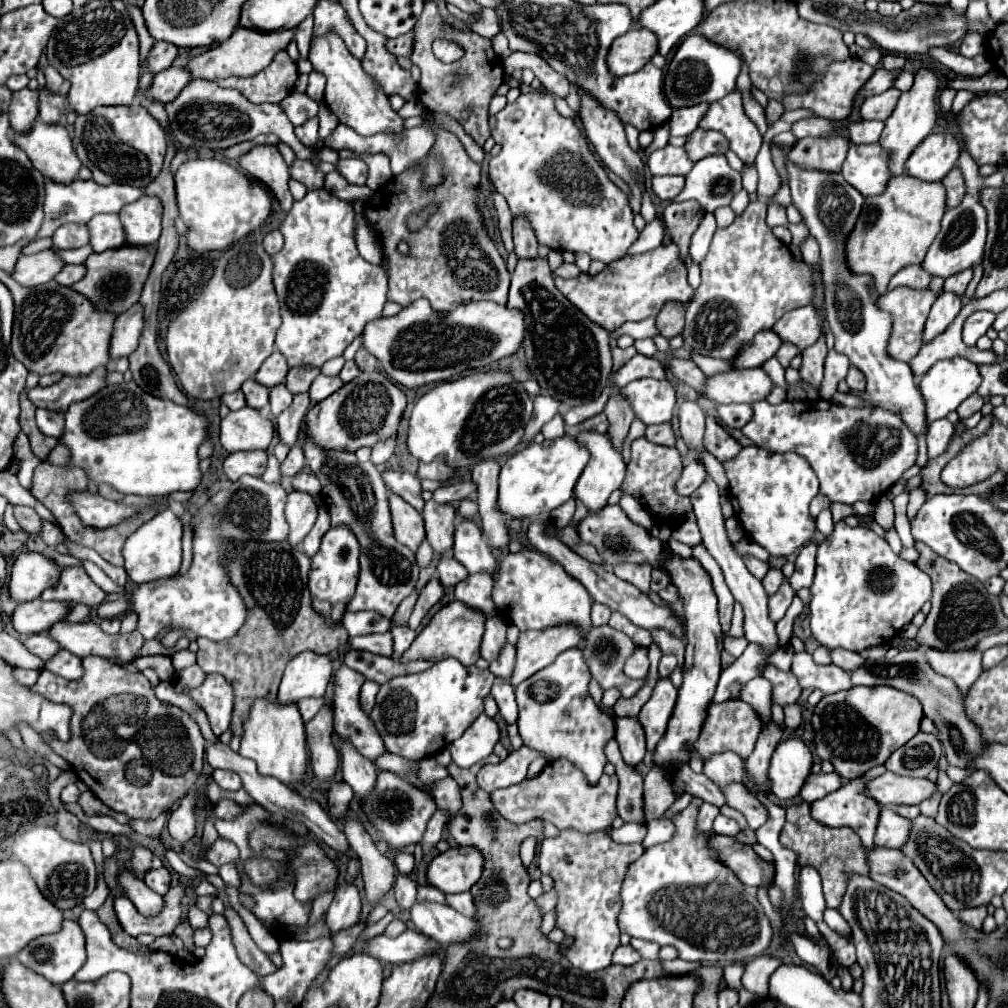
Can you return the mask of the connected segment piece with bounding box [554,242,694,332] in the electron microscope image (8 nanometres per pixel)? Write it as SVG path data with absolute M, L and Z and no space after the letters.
M674 242L660 244L658 248L644 254L634 254L634 256L616 260L596 276L582 272L580 276L570 280L554 278L554 282L556 282L556 288L574 306L578 306L578 310L586 318L606 328L608 332L614 332L624 322L656 316L666 302L678 300L686 304L694 296L694 290L686 280L686 266L680 260L680 250L678 246L674 246Z

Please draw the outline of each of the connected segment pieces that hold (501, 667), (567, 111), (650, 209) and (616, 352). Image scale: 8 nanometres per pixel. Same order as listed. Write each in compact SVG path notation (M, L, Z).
M506 642L500 650L500 656L490 664L490 672L496 676L496 678L502 678L506 680L514 668L514 658L516 658L516 648Z
M540 87L540 91L550 95L555 102L556 109L560 114L562 114L565 117L574 118L575 116L578 116L578 112L571 110L566 101L564 99L561 99L560 97L556 96L553 93L548 92L544 87Z
M648 190L642 192L642 216L644 216L646 222L650 222L650 220L656 216L656 208L654 208L654 204L652 204L652 198L650 198Z
M630 346L630 348L626 348L626 350L622 350L622 348L614 348L614 350L612 350L612 360L614 360L614 368L612 368L612 372L618 370L618 368L622 368L634 354L636 354L634 346Z

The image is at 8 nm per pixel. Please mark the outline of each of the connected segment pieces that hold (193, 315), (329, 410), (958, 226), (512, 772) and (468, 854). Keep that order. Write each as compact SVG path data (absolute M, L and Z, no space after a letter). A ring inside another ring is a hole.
M236 242L218 260L210 282L204 286L200 296L178 314L166 334L166 350L172 370L176 372L184 392L198 400L216 400L228 392L240 390L242 382L252 378L262 362L274 352L276 330L280 328L280 308L272 284L272 256L266 254L262 244Z
M362 372L342 390L314 404L306 414L306 436L324 450L356 452L362 446L374 446L380 440L396 436L398 422L406 408L404 392L380 372Z
M962 148L960 150L960 158L958 158L958 168L962 170L964 182L966 182L966 196L962 200L962 204L958 208L946 210L942 224L940 224L940 232L934 238L932 246L928 248L928 254L922 262L922 268L930 274L930 276L940 276L940 278L948 278L960 270L966 270L978 262L982 262L984 256L984 244L986 244L986 210L980 204L980 188L984 186L1002 186L1004 180L1004 172L998 170L996 174L982 178L978 176L978 164L972 160L972 156Z
M522 746L520 750L512 750L510 756L506 760L502 760L500 764L486 764L478 772L480 788L486 792L492 792L492 790L504 788L508 784L522 782L526 778L528 764L534 758L538 758L536 750L528 750L526 746Z
M450 848L432 858L426 868L426 880L444 894L466 892L478 882L482 874L482 862L484 858L476 848Z

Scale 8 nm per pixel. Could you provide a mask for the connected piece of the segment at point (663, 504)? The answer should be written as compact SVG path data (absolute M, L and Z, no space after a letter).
M638 438L632 442L632 454L630 454L626 478L620 486L620 490L624 494L638 498L638 502L642 502L642 506L646 506L646 510L650 510L650 516L654 518L656 526L676 528L676 524L680 524L686 518L686 514L692 512L690 498L688 496L682 498L674 490L674 482L678 482L680 474L682 474L682 456L676 448L656 446L656 444L648 442L646 438Z

